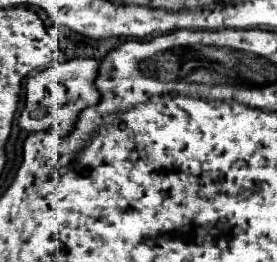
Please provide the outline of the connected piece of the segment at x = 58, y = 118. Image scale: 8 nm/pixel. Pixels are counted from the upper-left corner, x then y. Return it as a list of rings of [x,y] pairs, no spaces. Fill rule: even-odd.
[[[73,58],[63,64],[53,64],[51,68],[27,78],[27,98],[25,108],[19,116],[19,126],[27,132],[47,132],[47,130],[61,130],[63,136],[71,134],[79,114],[87,106],[95,106],[101,100],[101,94],[95,86],[99,60],[93,58]]]

